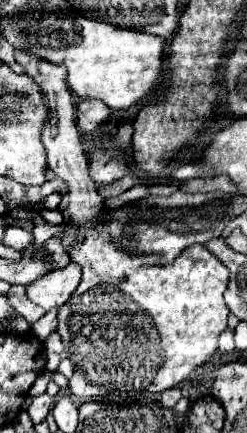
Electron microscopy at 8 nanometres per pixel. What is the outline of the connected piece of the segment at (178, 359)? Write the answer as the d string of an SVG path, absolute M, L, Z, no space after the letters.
M17 52L17 62L23 70L35 78L39 88L45 94L49 106L49 122L43 128L43 144L47 150L49 168L67 182L69 194L61 200L59 212L65 218L65 236L63 248L69 252L71 260L81 266L81 282L77 290L71 294L69 302L59 310L59 328L61 340L73 362L73 378L69 380L69 390L77 398L77 402L107 402L119 404L131 392L163 392L205 364L217 350L217 338L223 330L227 330L229 308L223 300L223 292L227 290L229 270L219 258L215 258L203 244L193 244L183 250L179 258L171 264L141 264L139 256L129 256L125 250L111 244L111 234L103 224L103 198L97 192L95 182L89 176L87 156L81 146L73 96L67 88L67 68L63 64L53 64L43 58L37 58L29 52Z

